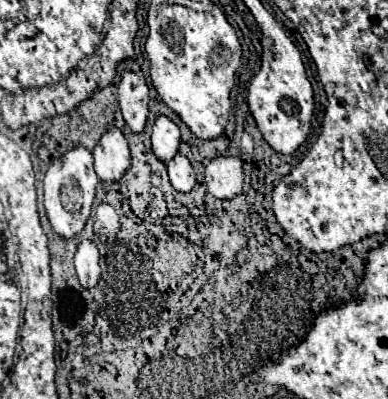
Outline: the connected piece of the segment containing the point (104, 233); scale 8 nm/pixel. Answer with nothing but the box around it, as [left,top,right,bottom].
[95,203,119,241]

